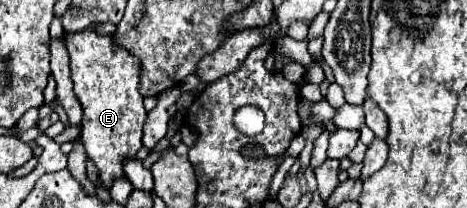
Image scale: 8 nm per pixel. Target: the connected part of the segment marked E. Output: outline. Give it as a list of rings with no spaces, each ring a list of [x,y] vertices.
[[[95,24],[89,28],[75,32],[75,34],[65,34],[65,46],[71,58],[71,80],[75,84],[75,96],[79,98],[83,106],[83,122],[81,122],[81,142],[87,150],[87,156],[95,162],[99,168],[99,184],[105,188],[111,188],[113,180],[123,178],[123,160],[133,158],[137,150],[143,146],[141,144],[141,128],[147,116],[147,110],[143,108],[143,96],[139,94],[139,74],[141,66],[139,60],[125,48],[117,46],[113,42],[113,36],[99,34],[95,30]]]

